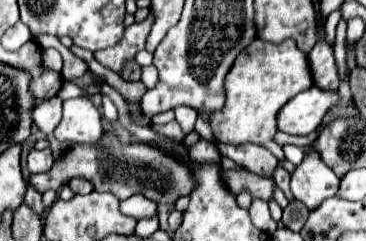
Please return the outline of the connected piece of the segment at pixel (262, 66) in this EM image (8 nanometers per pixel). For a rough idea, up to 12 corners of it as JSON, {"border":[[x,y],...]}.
{"border":[[255,39],[211,115],[221,143],[259,143],[277,161],[277,113],[313,85],[293,39]]}

